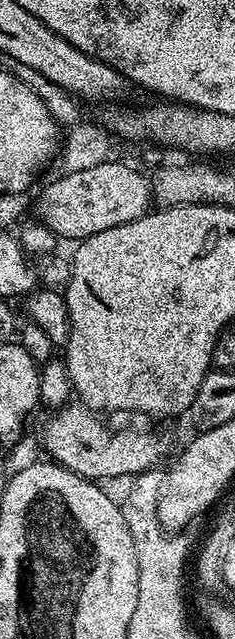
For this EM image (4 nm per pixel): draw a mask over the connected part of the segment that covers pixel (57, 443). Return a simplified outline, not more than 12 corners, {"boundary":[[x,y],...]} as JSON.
{"boundary":[[66,404],[43,426],[50,457],[82,478],[156,469],[167,438],[147,420],[106,426]]}

